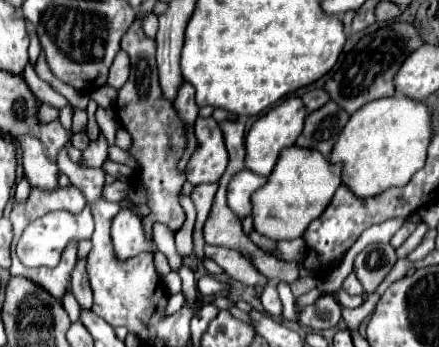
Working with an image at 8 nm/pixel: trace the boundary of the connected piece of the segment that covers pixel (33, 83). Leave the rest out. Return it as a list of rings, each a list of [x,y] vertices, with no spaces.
[[[28,63],[27,67],[25,67],[23,76],[30,89],[40,102],[49,104],[58,109],[64,107],[65,105],[69,105],[66,98],[56,92],[49,84],[46,84],[45,81],[41,80],[37,76],[35,69],[30,63]]]

